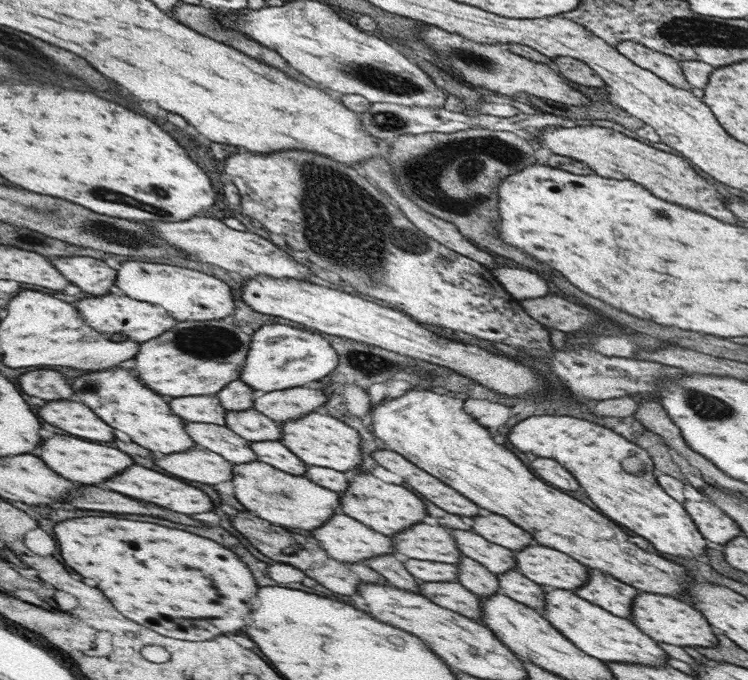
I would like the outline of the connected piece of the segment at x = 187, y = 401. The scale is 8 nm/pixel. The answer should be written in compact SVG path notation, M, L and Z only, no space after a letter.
M182 396L172 398L170 402L172 410L176 410L180 418L188 418L188 422L224 424L224 408L216 396Z

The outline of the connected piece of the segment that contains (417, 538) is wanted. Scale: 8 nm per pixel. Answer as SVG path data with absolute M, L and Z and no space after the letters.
M416 524L392 536L392 544L394 552L400 552L416 560L457 565L461 557L454 544L454 538L442 526Z

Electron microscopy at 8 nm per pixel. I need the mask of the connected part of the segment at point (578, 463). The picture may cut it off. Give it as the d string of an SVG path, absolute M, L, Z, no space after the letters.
M534 416L516 424L508 434L508 440L522 452L532 452L536 456L554 458L560 462L568 472L572 472L604 516L646 538L658 552L682 558L706 554L708 541L698 532L682 504L670 498L658 486L652 470L644 470L640 476L636 476L622 468L622 460L626 456L636 456L638 460L646 462L648 454L616 432L578 418Z

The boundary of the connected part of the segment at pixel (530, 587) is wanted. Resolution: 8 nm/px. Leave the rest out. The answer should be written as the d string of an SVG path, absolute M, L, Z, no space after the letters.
M514 569L503 572L497 577L500 592L530 608L536 609L538 612L542 612L545 605L546 588L536 584Z

